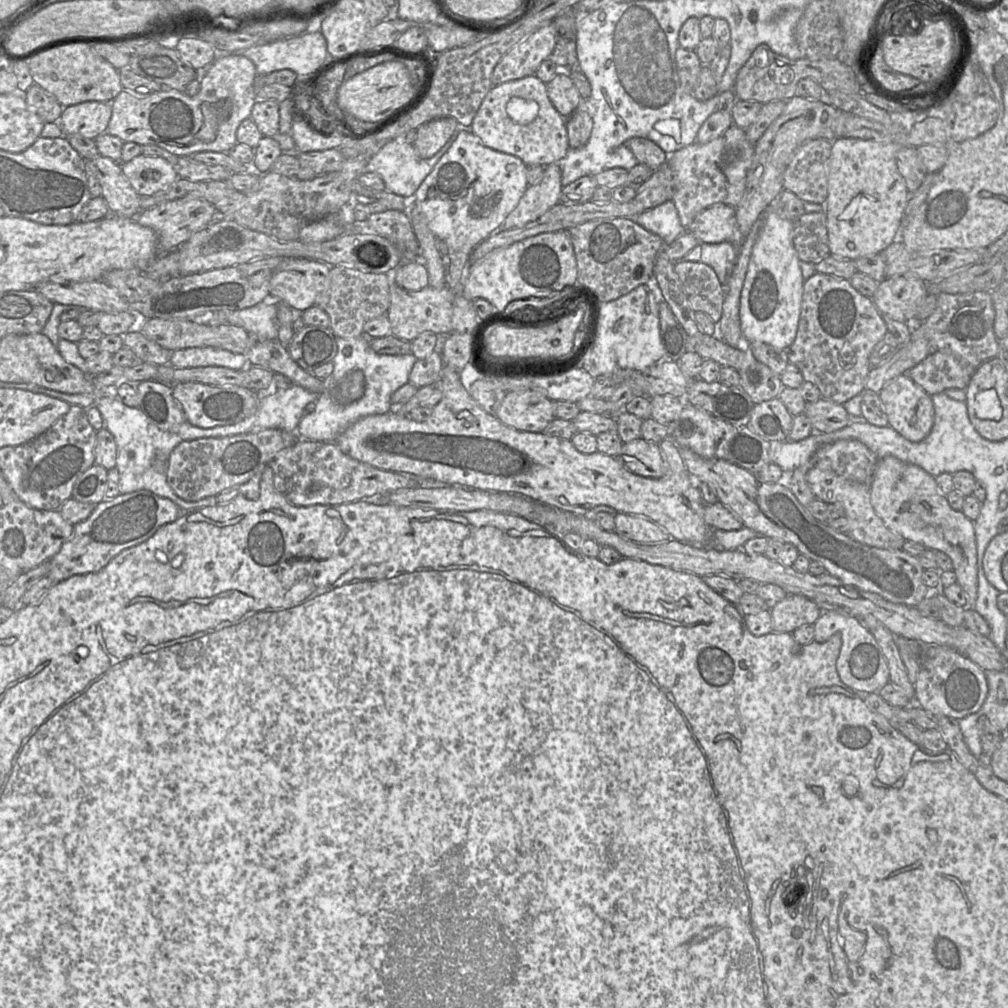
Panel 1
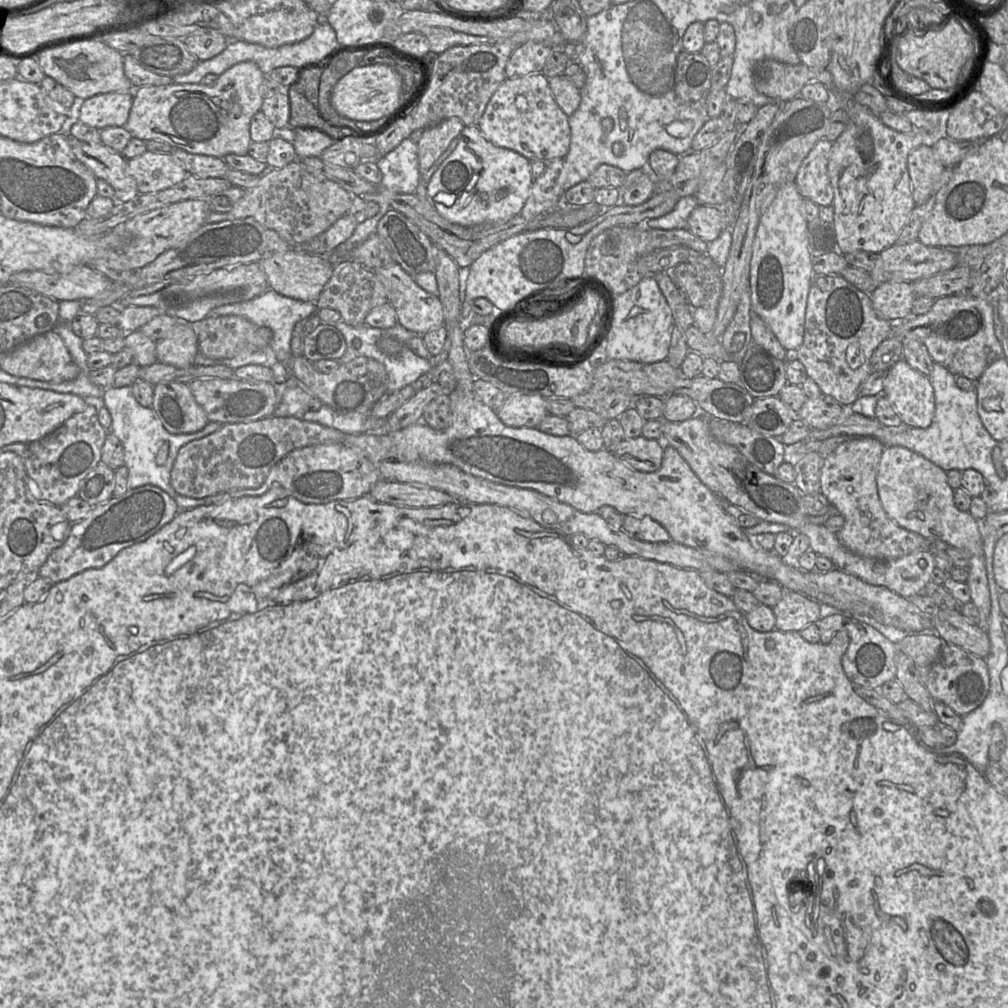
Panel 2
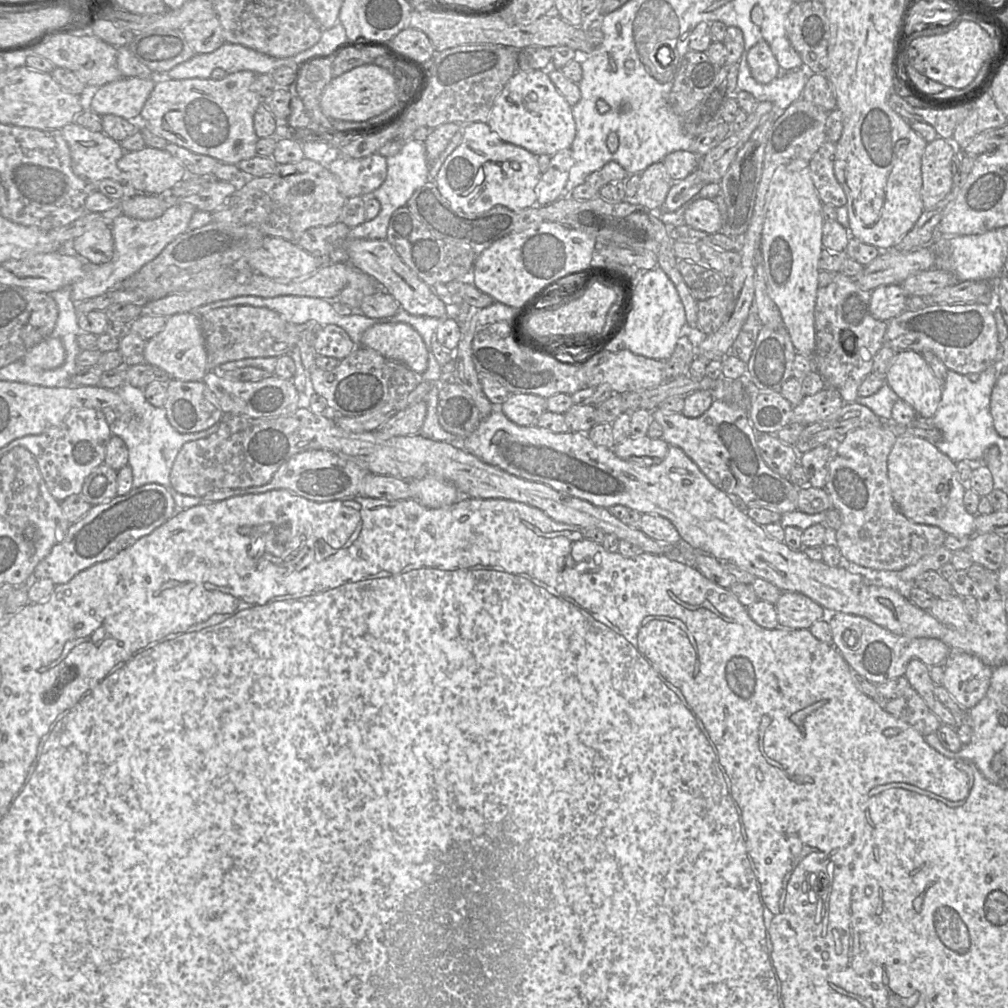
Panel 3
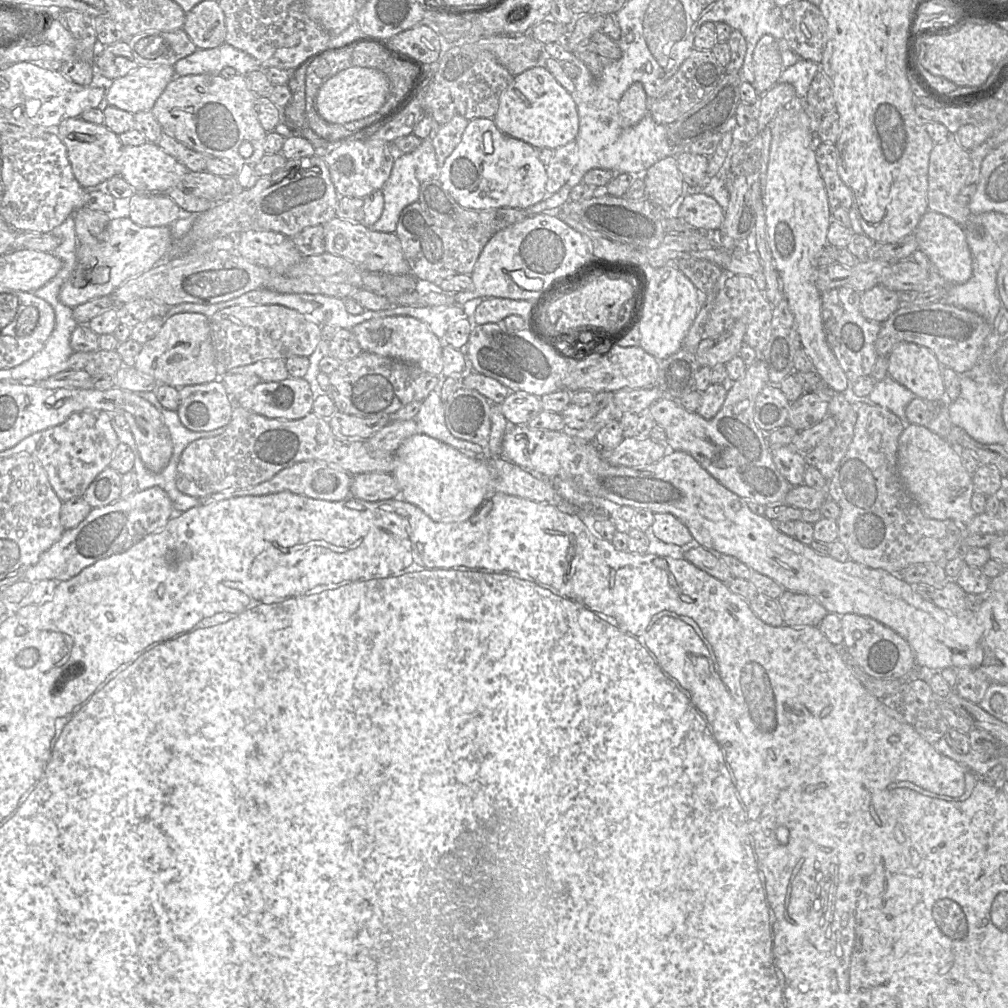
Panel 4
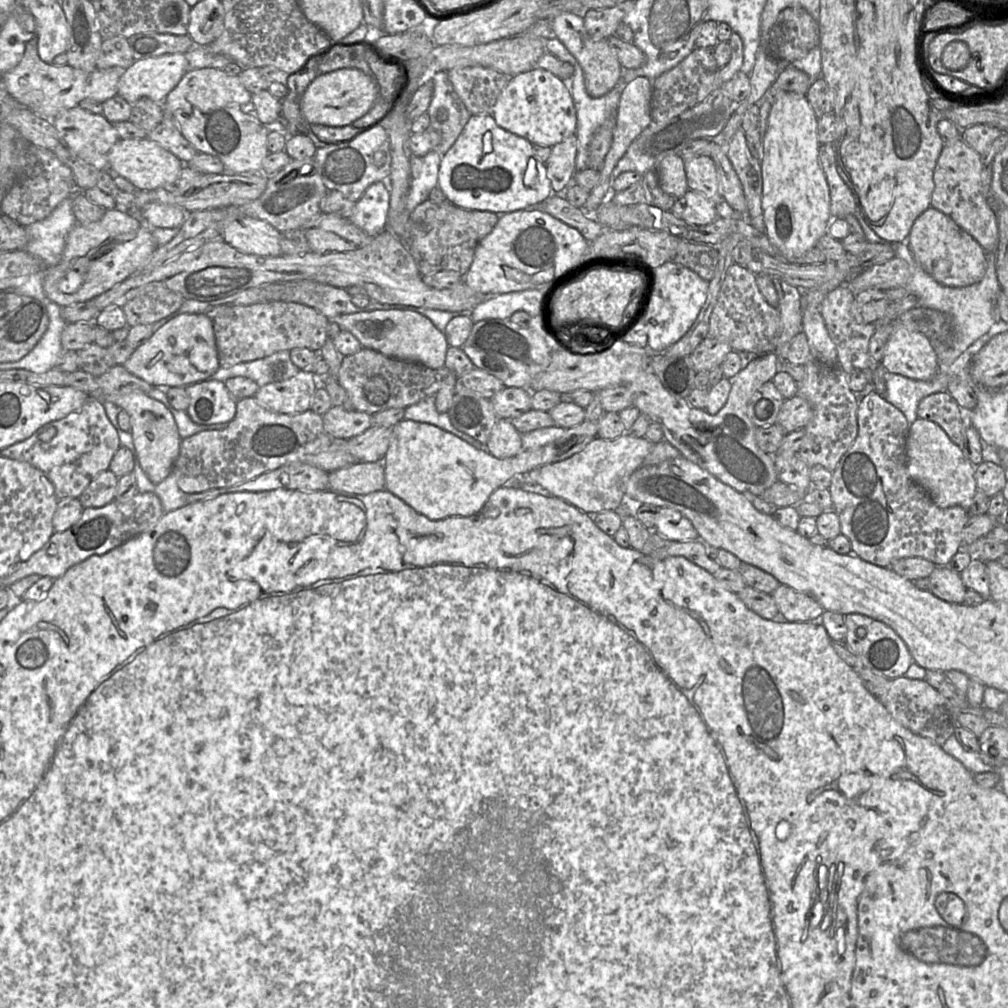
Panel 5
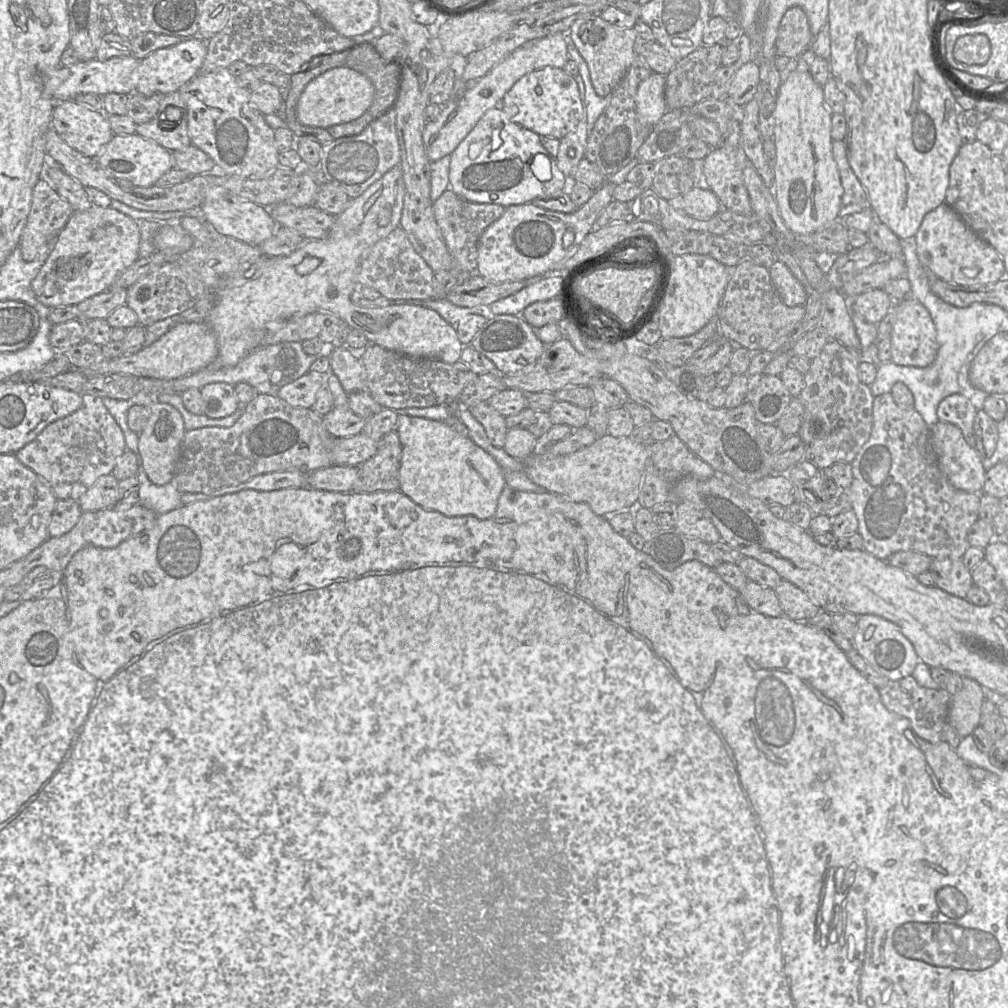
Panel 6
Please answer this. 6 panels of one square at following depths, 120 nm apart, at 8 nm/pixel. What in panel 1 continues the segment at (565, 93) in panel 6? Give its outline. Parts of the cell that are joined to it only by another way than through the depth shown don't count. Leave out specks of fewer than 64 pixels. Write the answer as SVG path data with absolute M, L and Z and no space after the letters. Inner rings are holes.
M536 75L492 86L469 129L485 146L516 156L527 166L548 166L559 161L569 149L567 118L553 106L546 87Z

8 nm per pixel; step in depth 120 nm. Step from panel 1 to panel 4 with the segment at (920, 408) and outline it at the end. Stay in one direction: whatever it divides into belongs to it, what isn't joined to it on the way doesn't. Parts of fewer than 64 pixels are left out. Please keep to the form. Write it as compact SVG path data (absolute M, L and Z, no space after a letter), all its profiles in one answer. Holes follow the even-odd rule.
M897 344L888 358L888 376L912 391L917 398L938 401L945 397L942 365L926 347Z

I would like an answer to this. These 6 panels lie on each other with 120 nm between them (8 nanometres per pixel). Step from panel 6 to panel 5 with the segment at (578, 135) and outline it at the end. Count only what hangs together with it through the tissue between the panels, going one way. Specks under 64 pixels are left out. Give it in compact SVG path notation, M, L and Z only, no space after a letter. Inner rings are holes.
M571 135L552 147L551 157L547 160L547 176L553 193L564 192L575 173L577 137Z

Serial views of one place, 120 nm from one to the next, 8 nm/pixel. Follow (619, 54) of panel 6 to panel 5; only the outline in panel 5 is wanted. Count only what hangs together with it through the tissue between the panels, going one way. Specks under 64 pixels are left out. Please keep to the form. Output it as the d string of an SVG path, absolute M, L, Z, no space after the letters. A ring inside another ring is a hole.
M565 12L552 19L552 27L557 37L579 61L585 75L585 85L589 96L601 97L610 92L618 83L623 67L612 52L607 39L594 40L584 26L582 13Z

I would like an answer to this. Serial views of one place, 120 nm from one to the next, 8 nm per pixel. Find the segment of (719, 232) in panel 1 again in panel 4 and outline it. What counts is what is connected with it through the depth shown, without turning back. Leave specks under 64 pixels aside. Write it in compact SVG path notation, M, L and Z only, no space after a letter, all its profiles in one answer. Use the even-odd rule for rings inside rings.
M698 191L685 193L678 210L678 217L698 229L708 231L718 230L723 216L724 213L717 201Z

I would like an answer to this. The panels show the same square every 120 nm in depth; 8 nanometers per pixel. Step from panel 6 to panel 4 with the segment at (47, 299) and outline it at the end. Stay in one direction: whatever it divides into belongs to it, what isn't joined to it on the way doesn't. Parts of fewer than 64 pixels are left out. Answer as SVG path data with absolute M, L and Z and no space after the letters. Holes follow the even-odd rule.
M114 208L108 224L108 236L104 242L96 245L78 244L76 251L76 264L70 278L62 285L59 291L60 301L74 308L91 299L109 296L130 278L152 267L162 259L171 247L173 237L169 226L142 227L134 223L129 217L120 215L119 208Z

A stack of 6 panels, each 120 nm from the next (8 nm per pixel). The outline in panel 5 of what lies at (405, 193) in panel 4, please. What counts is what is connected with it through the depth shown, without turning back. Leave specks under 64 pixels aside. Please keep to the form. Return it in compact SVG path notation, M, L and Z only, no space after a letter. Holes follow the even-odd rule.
M433 149L421 157L412 155L410 188L407 196L409 213L419 204L425 202L431 190L438 185L439 169L443 156L437 149Z

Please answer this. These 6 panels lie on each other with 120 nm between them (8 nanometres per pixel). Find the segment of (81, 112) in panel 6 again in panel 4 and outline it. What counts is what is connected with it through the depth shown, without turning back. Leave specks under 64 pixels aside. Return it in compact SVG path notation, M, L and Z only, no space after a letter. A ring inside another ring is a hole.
M80 117L68 118L57 127L57 135L65 144L73 174L84 189L101 188L106 180L119 174L122 143L104 124L87 122Z

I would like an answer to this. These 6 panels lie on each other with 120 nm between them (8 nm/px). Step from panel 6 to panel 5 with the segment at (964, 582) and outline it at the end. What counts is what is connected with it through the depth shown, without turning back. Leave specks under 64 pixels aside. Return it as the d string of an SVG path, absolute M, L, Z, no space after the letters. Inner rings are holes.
M937 566L928 577L930 591L941 600L949 603L963 604L967 588L960 573L947 566Z

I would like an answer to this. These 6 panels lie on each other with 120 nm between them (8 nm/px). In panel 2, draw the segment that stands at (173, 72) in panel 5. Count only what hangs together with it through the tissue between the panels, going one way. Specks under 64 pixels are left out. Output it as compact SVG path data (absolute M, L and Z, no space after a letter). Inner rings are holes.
M111 92L86 99L78 121L97 128L124 127L133 103L133 92Z

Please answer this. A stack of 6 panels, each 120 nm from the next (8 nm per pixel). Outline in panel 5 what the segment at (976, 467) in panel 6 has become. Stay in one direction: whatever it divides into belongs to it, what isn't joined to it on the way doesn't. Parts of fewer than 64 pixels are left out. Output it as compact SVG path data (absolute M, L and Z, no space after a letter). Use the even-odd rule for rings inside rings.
M918 419L910 425L906 443L906 466L909 476L919 484L940 508L961 506L969 511L976 492L976 467L936 423Z

